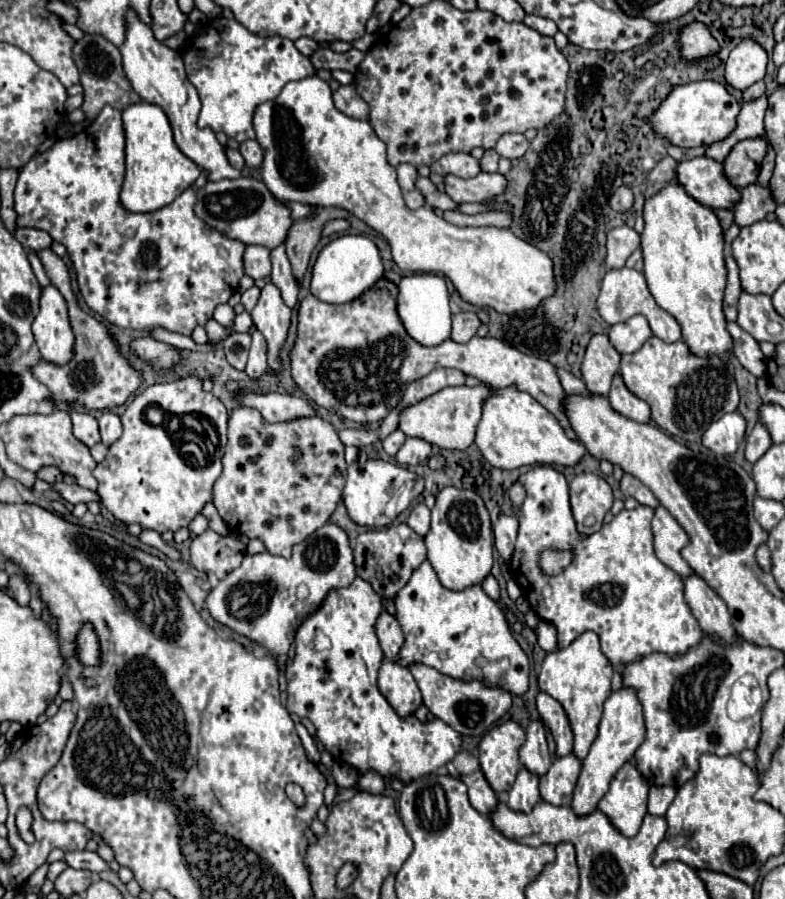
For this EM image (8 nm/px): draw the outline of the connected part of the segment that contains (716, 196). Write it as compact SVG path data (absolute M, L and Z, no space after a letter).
M710 157L678 163L678 181L690 197L710 209L732 209L740 201L740 189L728 181L722 163Z

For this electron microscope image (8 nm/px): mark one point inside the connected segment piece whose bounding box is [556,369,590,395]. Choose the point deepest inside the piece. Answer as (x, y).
(571, 384)

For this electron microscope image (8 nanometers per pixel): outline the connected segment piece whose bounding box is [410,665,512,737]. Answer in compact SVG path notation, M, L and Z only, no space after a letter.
M412 665L410 671L422 691L422 699L424 699L424 705L428 707L428 711L434 717L442 719L444 723L448 723L452 729L456 729L464 737L484 735L488 729L494 727L494 723L512 705L512 695L504 687L500 687L500 685L490 687L482 679L472 679L472 681L452 679L426 665Z

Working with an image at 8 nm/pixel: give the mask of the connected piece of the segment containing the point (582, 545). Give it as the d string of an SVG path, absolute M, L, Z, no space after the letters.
M644 505L634 511L624 509L598 533L584 539L576 531L576 525L572 525L572 545L548 545L552 551L572 551L572 563L558 575L546 575L542 569L538 569L538 557L542 551L546 551L544 545L514 547L510 561L512 577L520 585L534 613L556 627L560 647L568 647L584 631L594 631L602 641L602 653L608 657L608 661L612 665L624 665L646 657L648 653L668 653L668 657L676 657L676 653L684 653L684 649L700 645L700 637L704 637L704 633L696 617L692 617L692 609L688 609L688 603L684 601L684 579L668 569L652 549L652 517L654 509Z

